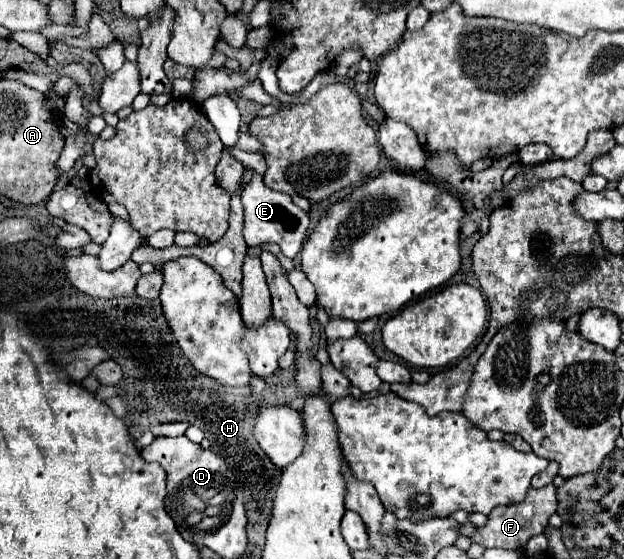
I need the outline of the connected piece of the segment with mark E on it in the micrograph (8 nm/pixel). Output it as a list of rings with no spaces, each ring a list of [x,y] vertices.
[[[250,170],[252,178],[242,190],[242,204],[244,204],[244,240],[248,246],[258,246],[258,242],[276,242],[286,258],[294,258],[308,236],[308,214],[300,210],[288,194],[270,190],[262,182],[262,174]]]

